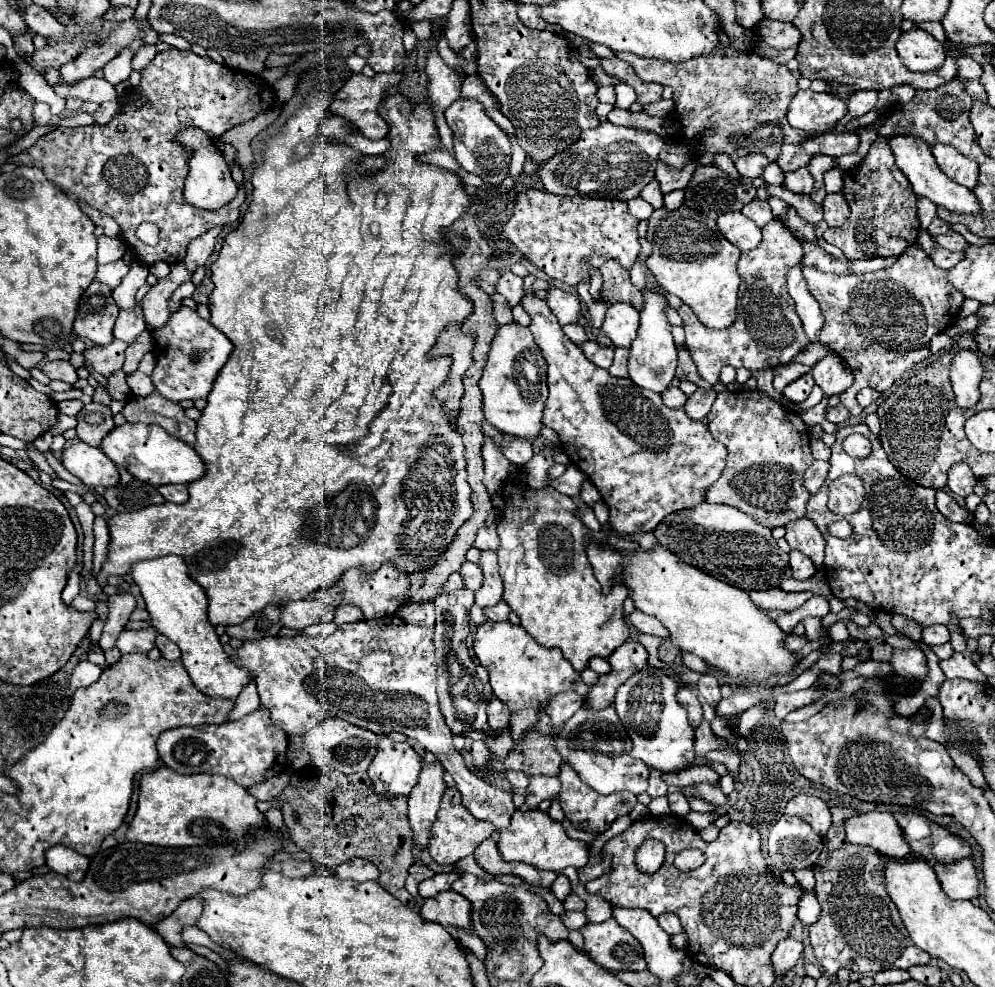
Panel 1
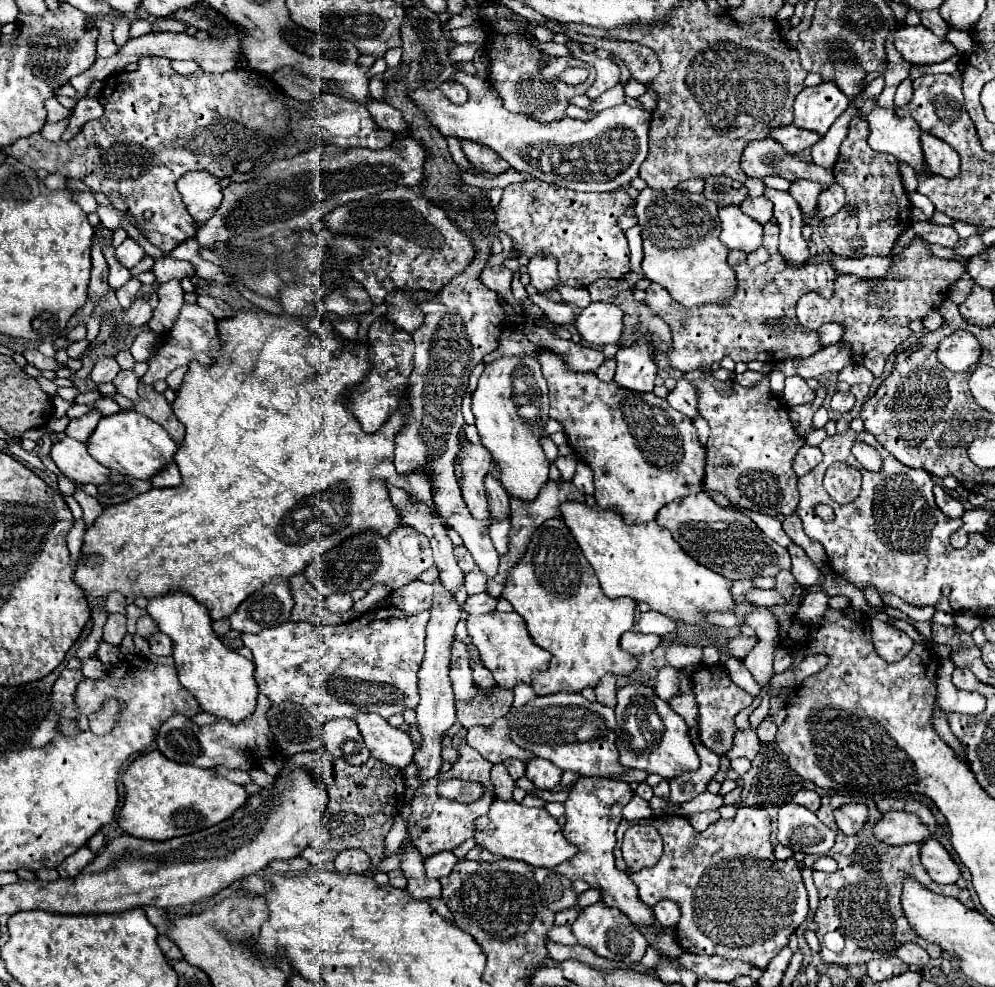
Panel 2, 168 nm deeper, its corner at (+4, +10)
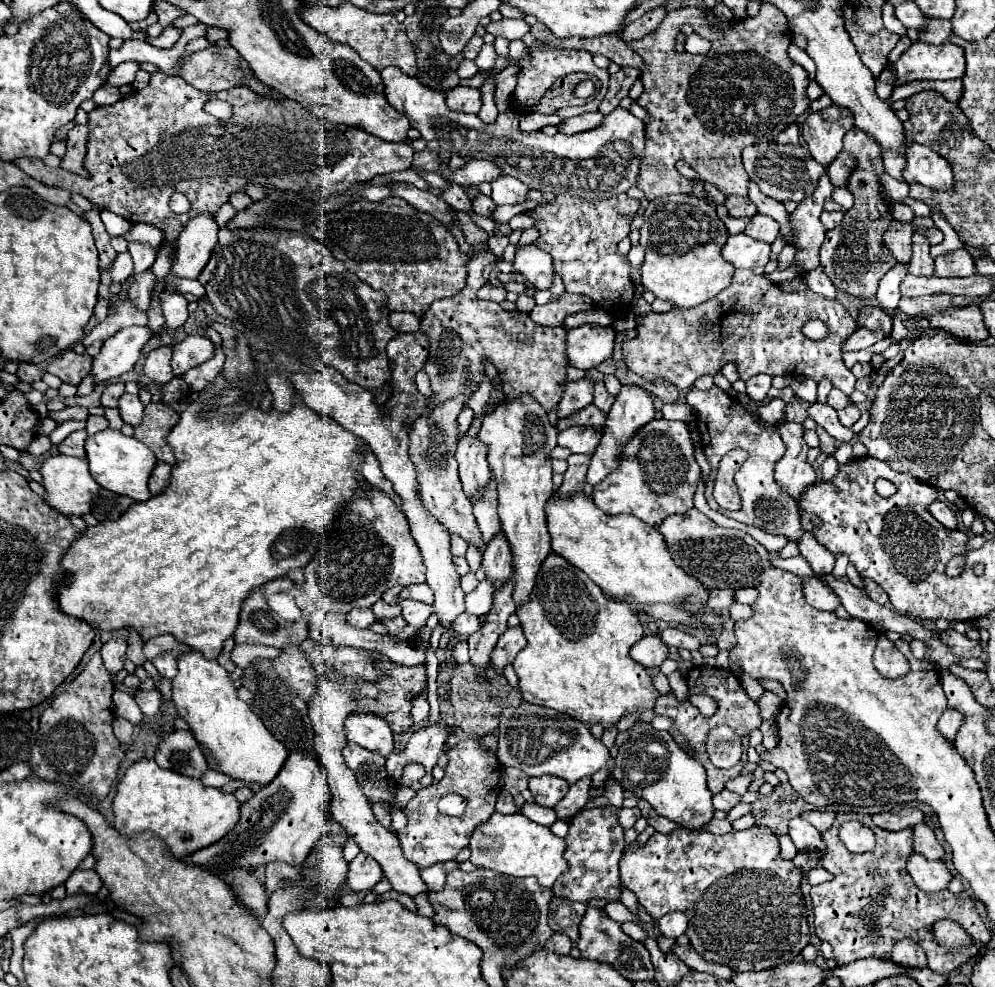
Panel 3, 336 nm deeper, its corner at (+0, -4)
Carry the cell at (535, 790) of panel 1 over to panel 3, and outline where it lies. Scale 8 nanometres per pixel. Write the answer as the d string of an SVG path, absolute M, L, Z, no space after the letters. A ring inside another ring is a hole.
M538 776L538 778L530 778L528 788L530 788L536 804L552 808L552 806L556 806L556 802L560 802L566 796L570 784L558 776Z

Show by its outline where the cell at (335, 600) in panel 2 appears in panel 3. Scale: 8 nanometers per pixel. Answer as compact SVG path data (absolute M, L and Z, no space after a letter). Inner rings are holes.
M350 610L348 612L348 624L356 626L356 628L368 628L374 622L374 614L372 610Z

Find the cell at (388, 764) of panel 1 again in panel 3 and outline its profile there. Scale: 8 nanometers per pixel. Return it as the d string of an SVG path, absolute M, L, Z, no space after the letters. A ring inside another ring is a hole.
M350 714L350 718L344 722L344 728L350 742L376 752L382 758L388 758L394 752L394 732L380 716Z

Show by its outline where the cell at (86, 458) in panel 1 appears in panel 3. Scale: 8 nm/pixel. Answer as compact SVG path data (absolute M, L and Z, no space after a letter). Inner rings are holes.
M64 454L50 456L50 458L42 464L40 474L42 474L42 478L44 478L44 488L46 488L46 492L48 492L46 502L48 502L52 508L56 508L58 512L62 512L64 516L72 516L72 514L82 516L82 514L86 514L86 512L90 512L90 504L92 504L92 500L98 496L100 486L98 486L96 480L90 476L86 460L72 458L72 456L64 456Z

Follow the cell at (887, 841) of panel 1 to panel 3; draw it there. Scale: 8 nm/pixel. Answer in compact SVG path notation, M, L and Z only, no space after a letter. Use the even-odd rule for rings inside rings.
M916 824L912 828L912 840L914 840L914 852L930 860L940 860L944 856L944 848L936 840L932 828L928 828L926 824Z

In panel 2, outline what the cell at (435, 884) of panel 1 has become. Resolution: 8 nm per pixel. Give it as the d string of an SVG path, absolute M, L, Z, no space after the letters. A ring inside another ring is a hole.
M438 852L424 860L426 876L428 878L444 878L452 872L452 866L458 862L458 858L452 852Z

